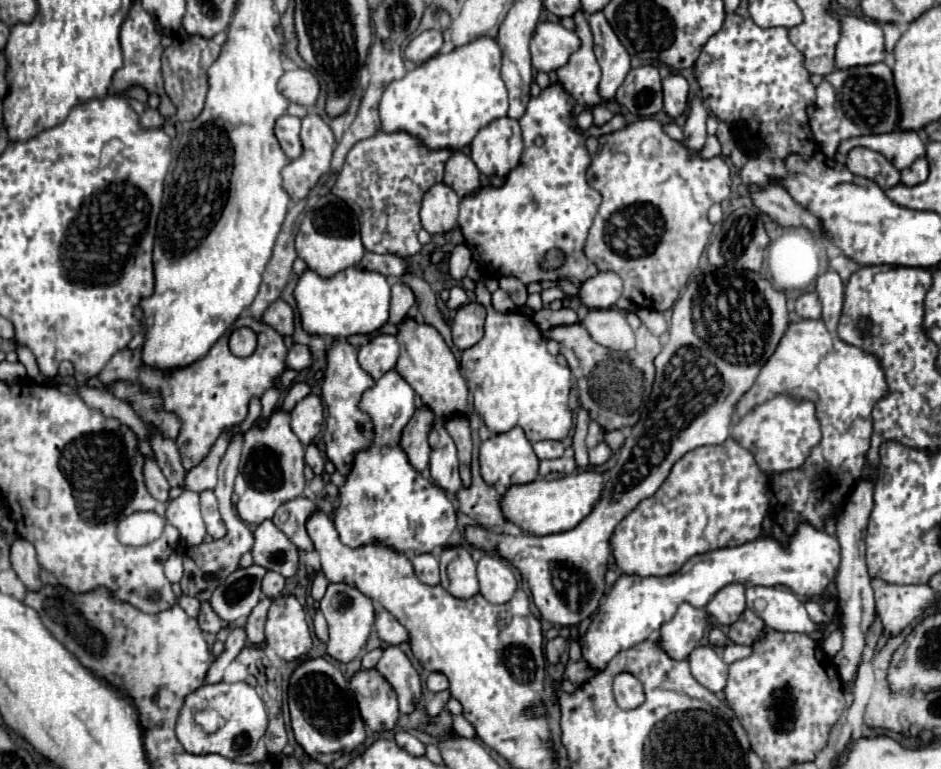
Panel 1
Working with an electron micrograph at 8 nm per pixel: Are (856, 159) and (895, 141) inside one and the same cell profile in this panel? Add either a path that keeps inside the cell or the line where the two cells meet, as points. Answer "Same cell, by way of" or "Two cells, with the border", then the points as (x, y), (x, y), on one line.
Two cells, with the border (845, 164), (847, 154), (853, 148), (862, 146), (870, 148), (875, 152), (880, 152), (900, 171)

